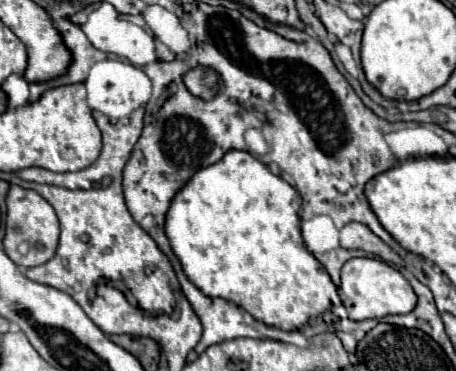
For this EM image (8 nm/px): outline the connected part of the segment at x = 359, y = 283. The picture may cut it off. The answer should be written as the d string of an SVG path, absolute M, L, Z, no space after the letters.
M355 257L349 259L341 269L341 285L339 285L341 301L349 313L351 321L363 319L381 319L385 315L409 313L417 305L417 295L411 289L409 281L391 265L377 257Z

